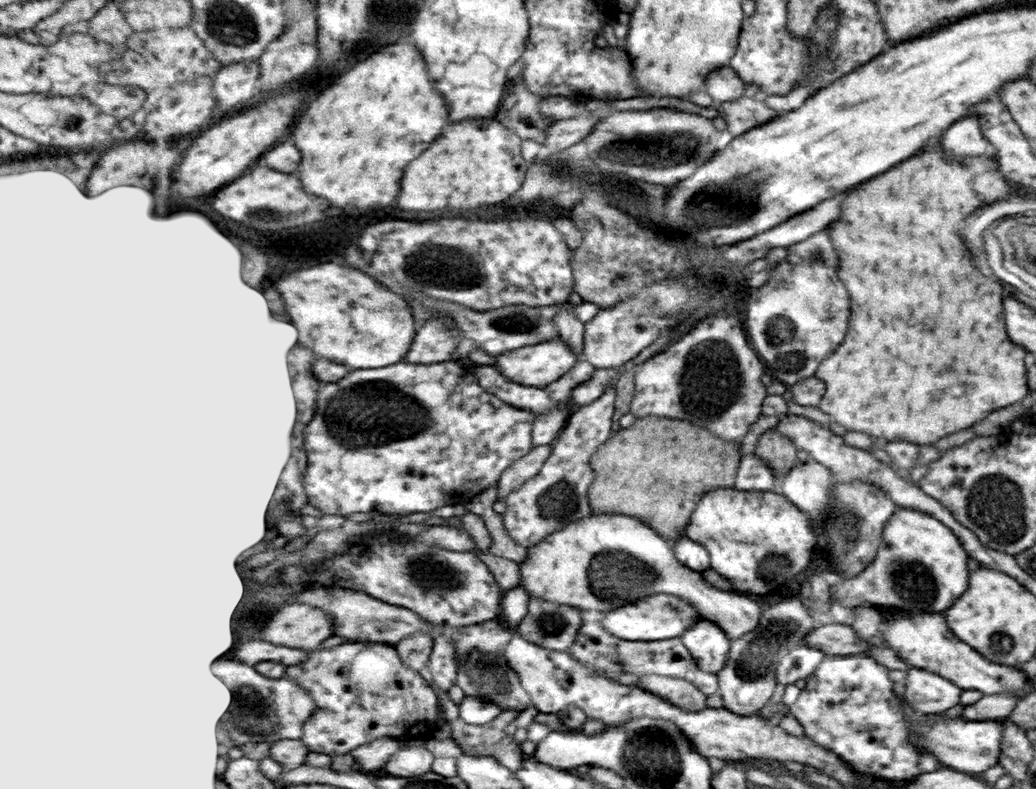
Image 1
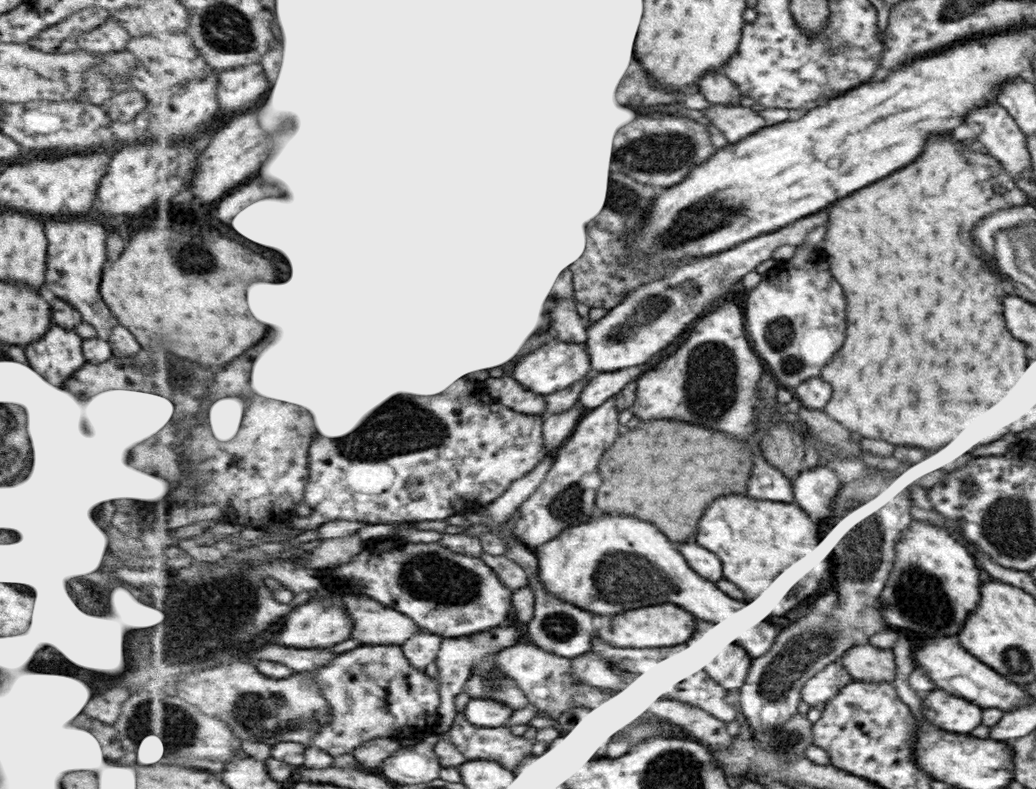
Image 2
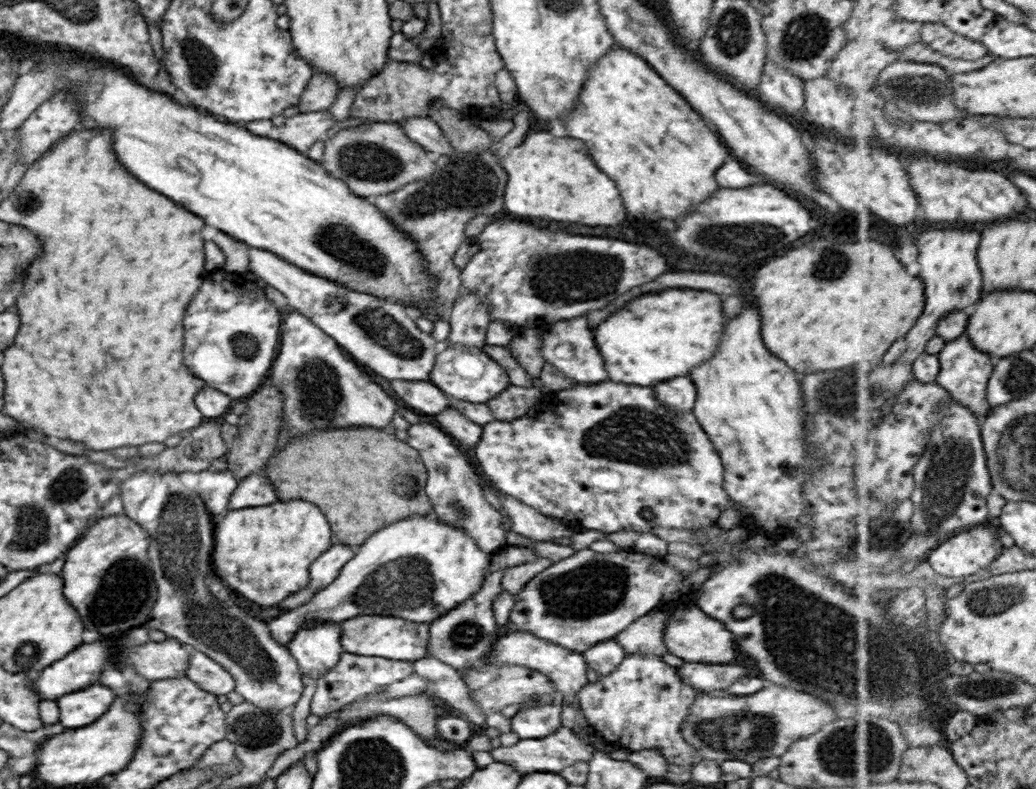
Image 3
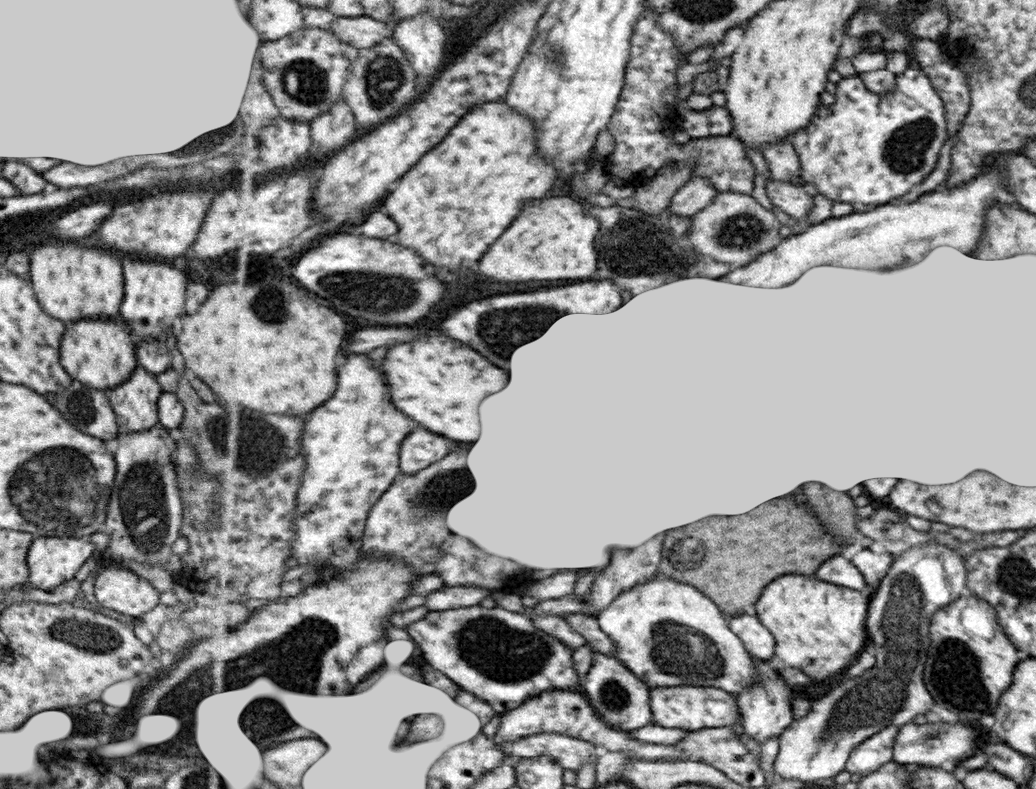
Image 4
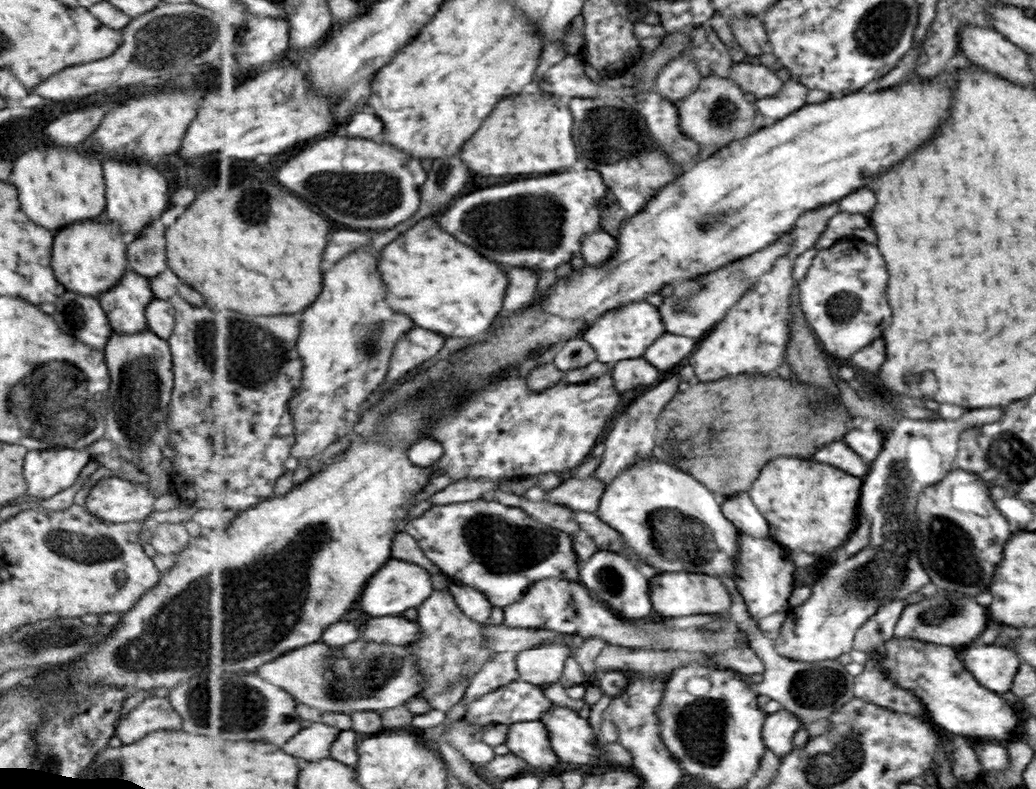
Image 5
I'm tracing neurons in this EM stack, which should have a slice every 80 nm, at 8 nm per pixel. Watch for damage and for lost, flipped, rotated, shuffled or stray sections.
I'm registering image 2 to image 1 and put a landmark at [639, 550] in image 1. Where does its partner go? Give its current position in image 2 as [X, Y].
[647, 558]

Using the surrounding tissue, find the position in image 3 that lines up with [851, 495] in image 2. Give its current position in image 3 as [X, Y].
[181, 499]

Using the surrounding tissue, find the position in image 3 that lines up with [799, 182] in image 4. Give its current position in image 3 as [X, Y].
[311, 106]

